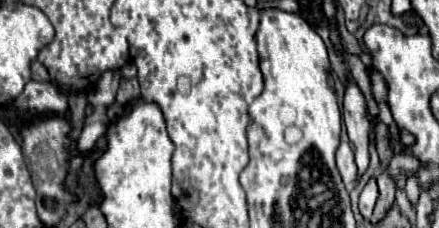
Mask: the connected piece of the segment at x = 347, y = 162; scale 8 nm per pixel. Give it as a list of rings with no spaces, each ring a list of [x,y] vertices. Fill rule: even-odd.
[[[340,142],[338,150],[336,150],[336,166],[338,166],[338,172],[340,172],[346,188],[352,190],[354,180],[356,180],[356,164],[354,164],[354,152],[352,152],[350,144]]]

